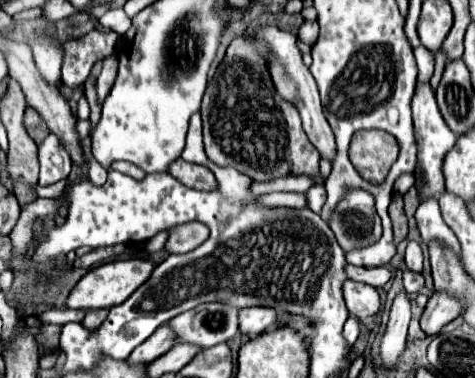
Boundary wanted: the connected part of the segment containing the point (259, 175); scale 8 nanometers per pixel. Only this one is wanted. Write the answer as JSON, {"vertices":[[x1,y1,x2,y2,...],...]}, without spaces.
{"vertices":[[237,37,227,47,227,55,217,67,215,77,211,79,201,103,203,141,207,145,207,157,213,163,229,163,231,167,245,173,247,177,263,183,273,181,277,177,289,177,289,175,309,175,315,179,315,183,323,183,323,177,319,171,319,153,313,147,313,143,309,143,301,127,297,109,275,93,267,73,265,55,261,53,265,53,261,43,245,41,243,37]]}

